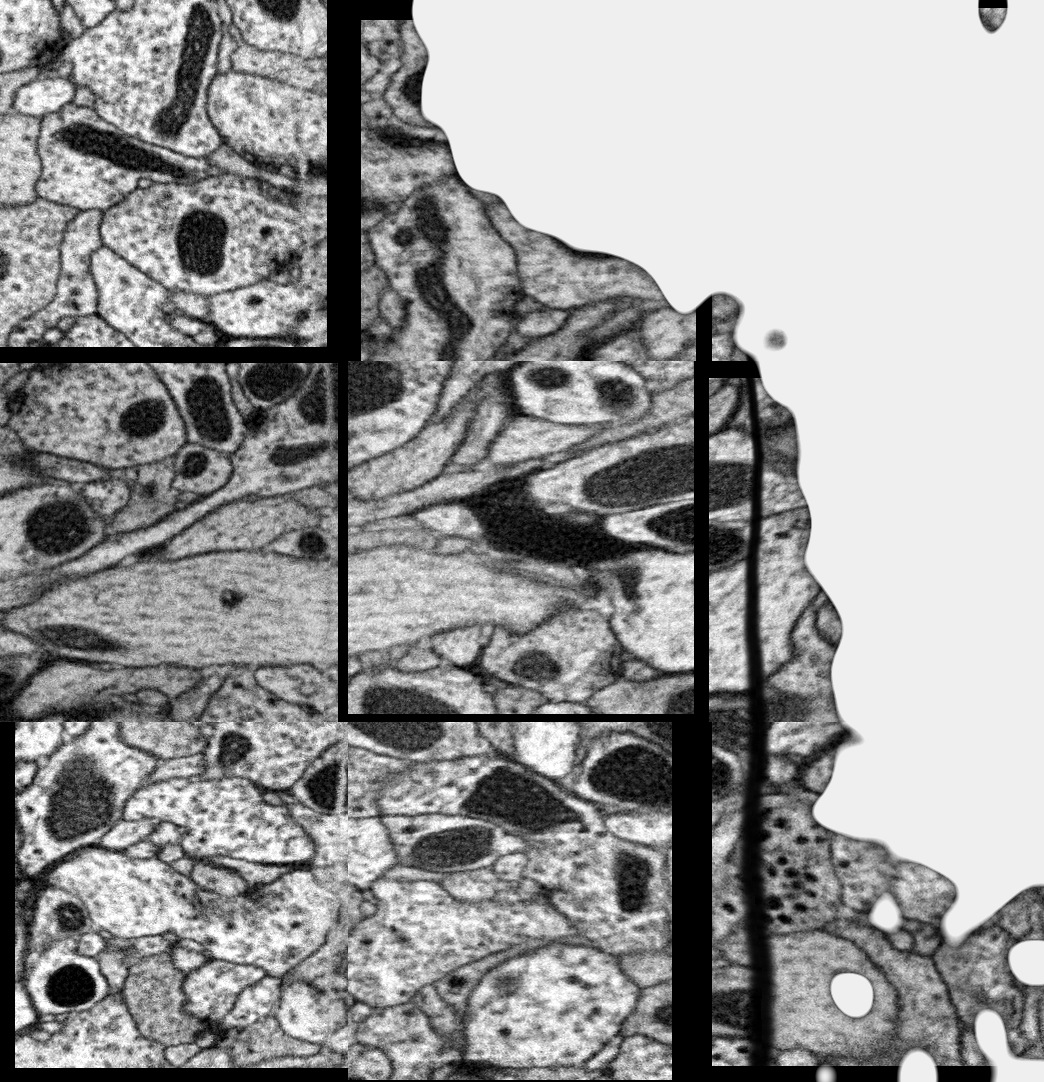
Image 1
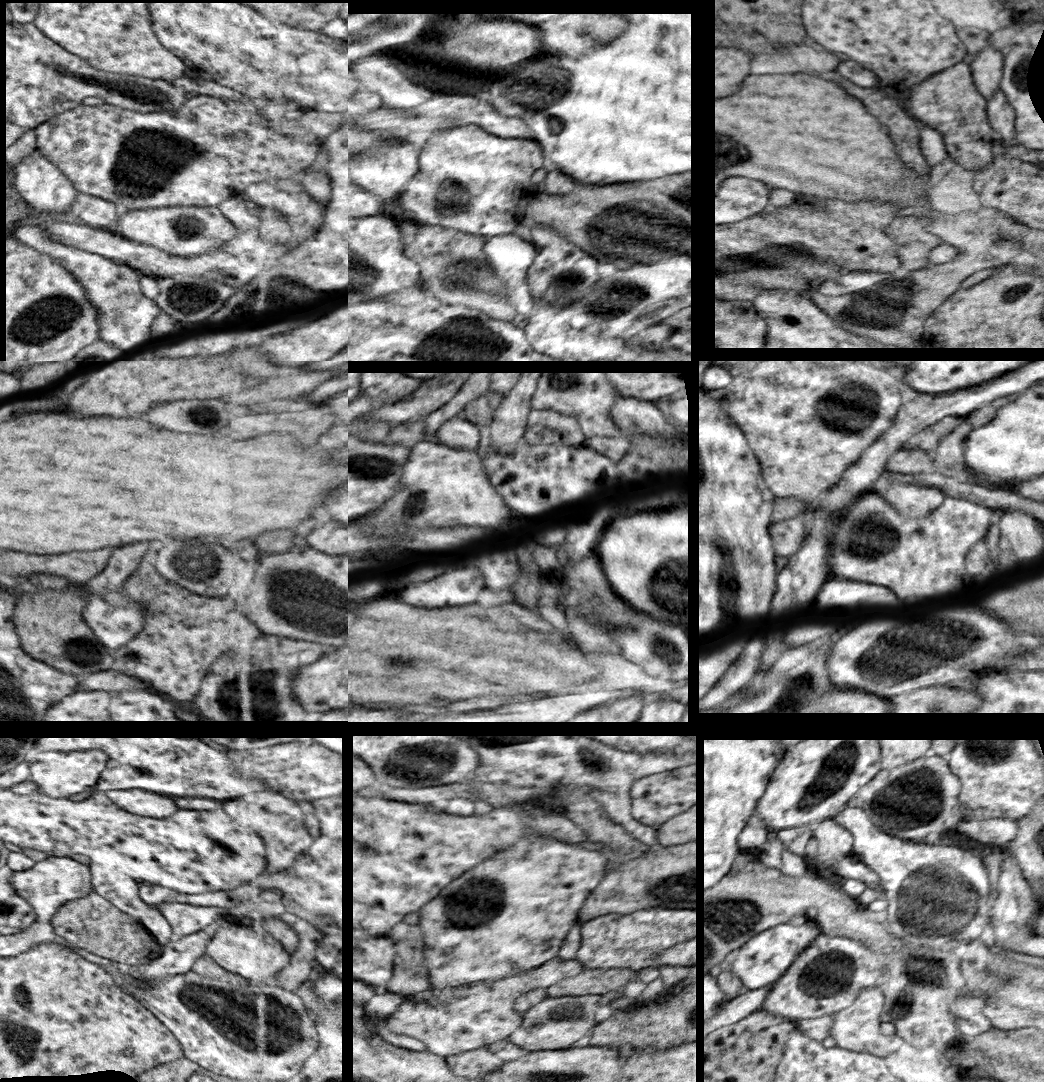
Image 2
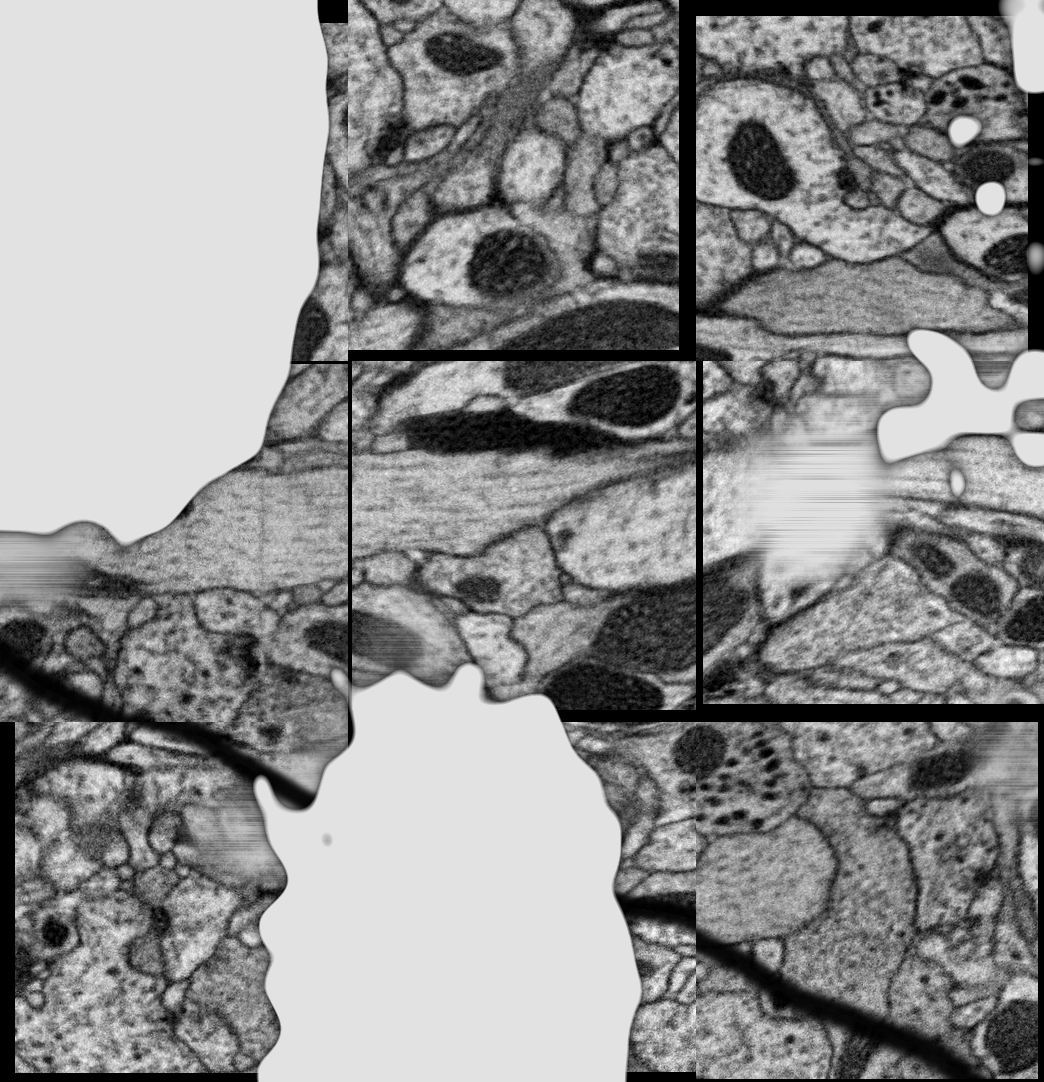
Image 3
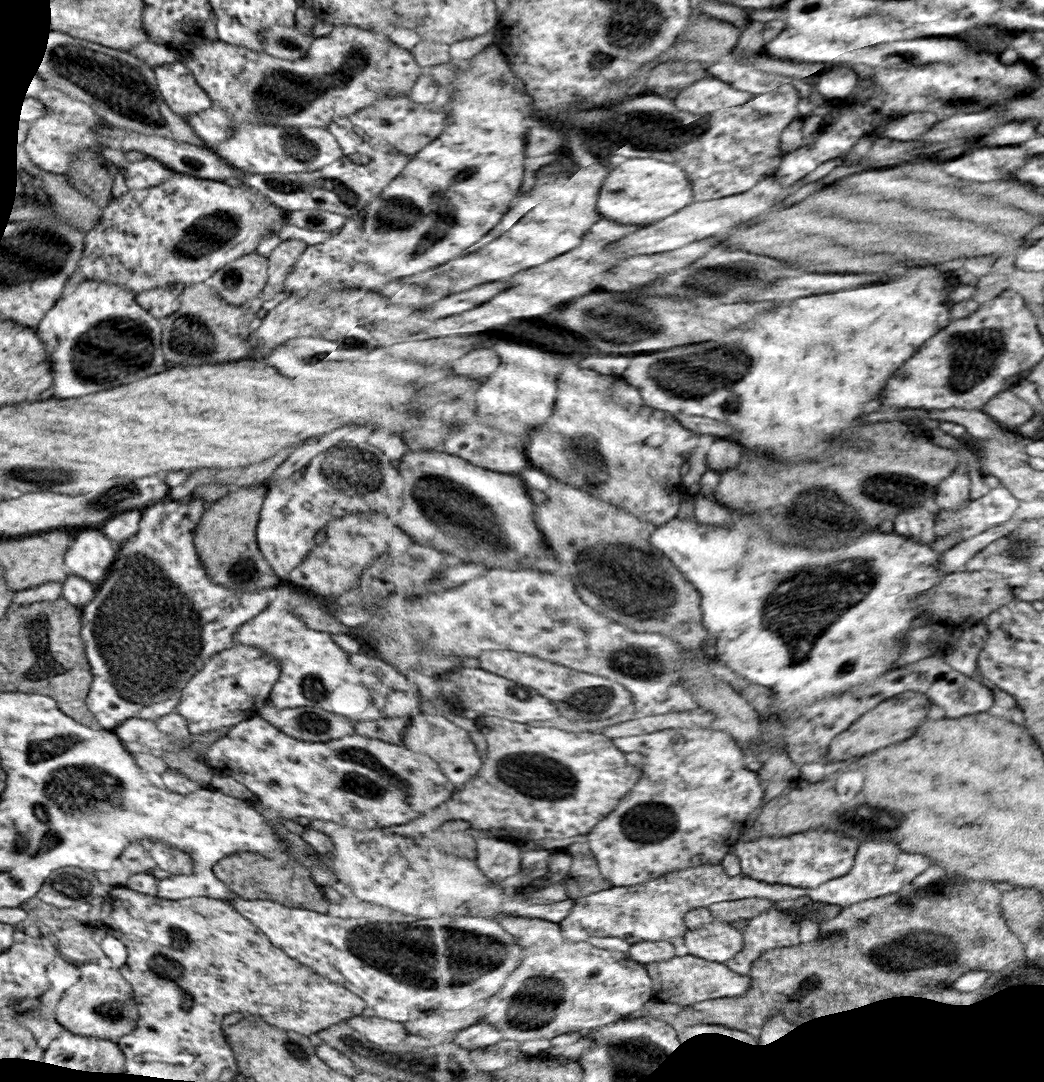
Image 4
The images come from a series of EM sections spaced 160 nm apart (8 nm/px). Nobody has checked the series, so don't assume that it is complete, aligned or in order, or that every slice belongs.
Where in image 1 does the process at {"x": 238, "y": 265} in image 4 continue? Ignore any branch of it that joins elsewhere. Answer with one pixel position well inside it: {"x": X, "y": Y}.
{"x": 200, "y": 470}

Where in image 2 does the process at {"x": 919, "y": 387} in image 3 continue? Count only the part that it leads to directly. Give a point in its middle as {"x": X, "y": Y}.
{"x": 899, "y": 747}

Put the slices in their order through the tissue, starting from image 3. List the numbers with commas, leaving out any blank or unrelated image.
3, 1, 2, 4

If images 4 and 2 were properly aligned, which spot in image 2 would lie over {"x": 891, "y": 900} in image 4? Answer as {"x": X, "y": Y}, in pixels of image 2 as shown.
{"x": 756, "y": 220}

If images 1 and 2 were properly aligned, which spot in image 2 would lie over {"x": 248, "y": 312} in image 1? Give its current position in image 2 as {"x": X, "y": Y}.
{"x": 187, "y": 241}

